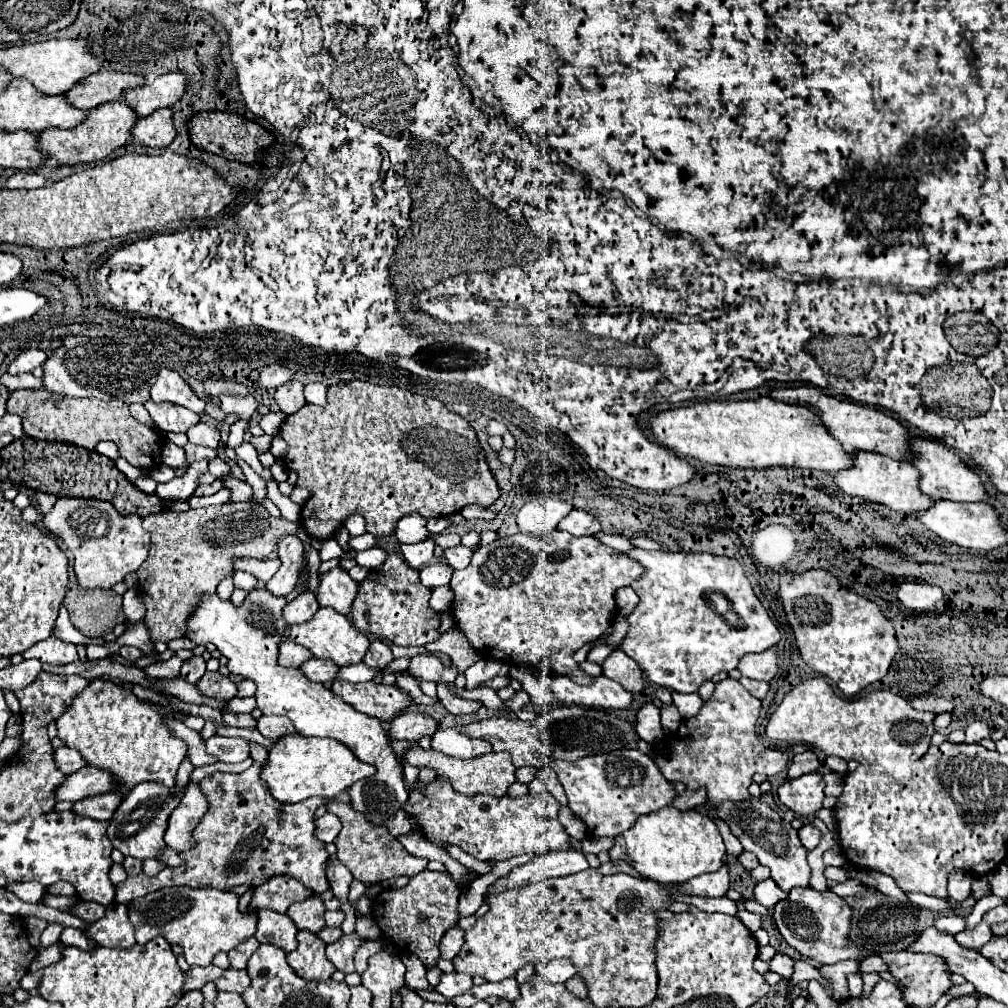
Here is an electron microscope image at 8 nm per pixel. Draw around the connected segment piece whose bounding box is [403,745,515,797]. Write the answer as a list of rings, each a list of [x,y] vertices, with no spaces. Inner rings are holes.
[[[415,745],[411,749],[405,751],[405,757],[403,757],[409,765],[415,765],[419,769],[423,767],[429,767],[437,773],[437,777],[447,777],[451,783],[453,783],[453,789],[457,793],[463,793],[467,797],[473,797],[473,795],[493,795],[493,797],[503,797],[507,795],[507,789],[509,785],[515,783],[515,767],[511,763],[511,757],[507,753],[489,753],[485,757],[475,757],[475,759],[467,759],[467,761],[461,761],[461,759],[453,759],[445,753],[439,753],[435,749],[423,749],[421,745]]]

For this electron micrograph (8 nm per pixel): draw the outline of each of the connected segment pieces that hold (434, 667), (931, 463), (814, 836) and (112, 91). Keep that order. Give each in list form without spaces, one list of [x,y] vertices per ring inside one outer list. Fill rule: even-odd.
[[[435,655],[411,657],[407,671],[419,681],[439,681],[439,679],[443,679],[447,683],[453,683],[455,677],[457,677],[457,669],[455,667],[451,667],[451,669],[443,667],[443,663]]]
[[[913,437],[909,443],[909,463],[919,471],[919,489],[921,493],[935,499],[953,499],[953,501],[985,501],[987,493],[973,469],[969,469],[953,451],[943,447],[937,441],[923,437]]]
[[[805,823],[805,825],[799,829],[799,839],[801,839],[801,843],[803,843],[803,847],[805,847],[807,851],[813,851],[813,849],[819,845],[819,841],[821,841],[821,833],[819,833],[819,829],[817,829],[815,825]]]
[[[101,71],[81,79],[65,93],[65,101],[77,109],[93,109],[101,103],[115,101],[121,97],[125,89],[143,85],[145,79],[135,73],[117,73],[117,71]]]

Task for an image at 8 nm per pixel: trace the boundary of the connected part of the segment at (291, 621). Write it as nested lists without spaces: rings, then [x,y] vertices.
[[[305,591],[301,595],[297,595],[291,603],[285,605],[283,609],[283,619],[287,625],[295,625],[295,623],[305,623],[309,621],[315,613],[317,613],[319,605],[317,605],[317,599],[313,593]]]

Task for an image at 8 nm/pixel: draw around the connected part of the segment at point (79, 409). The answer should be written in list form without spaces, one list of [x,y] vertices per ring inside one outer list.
[[[23,389],[9,393],[7,413],[19,415],[23,419],[23,431],[33,439],[63,441],[89,451],[93,451],[99,441],[113,441],[117,443],[121,457],[127,459],[131,465],[143,469],[153,469],[161,465],[163,437],[151,425],[137,423],[131,417],[129,407],[119,399],[71,399],[53,395],[47,389]]]

